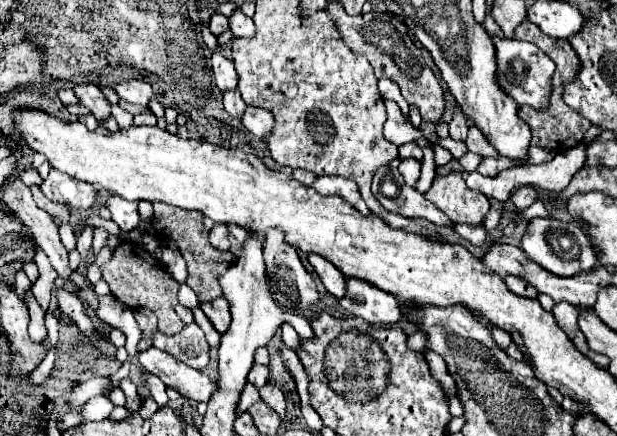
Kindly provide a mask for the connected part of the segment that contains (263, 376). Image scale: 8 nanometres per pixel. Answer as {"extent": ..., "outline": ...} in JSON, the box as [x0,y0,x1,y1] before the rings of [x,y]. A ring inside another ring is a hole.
{"extent":[247,364,269,388],"outline":[[[254,364],[247,376],[247,380],[257,388],[261,388],[269,382],[269,368],[266,365]]]}

